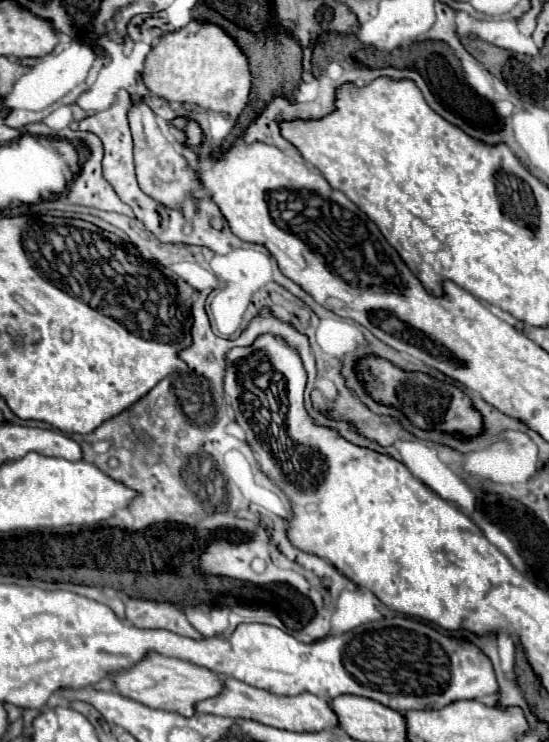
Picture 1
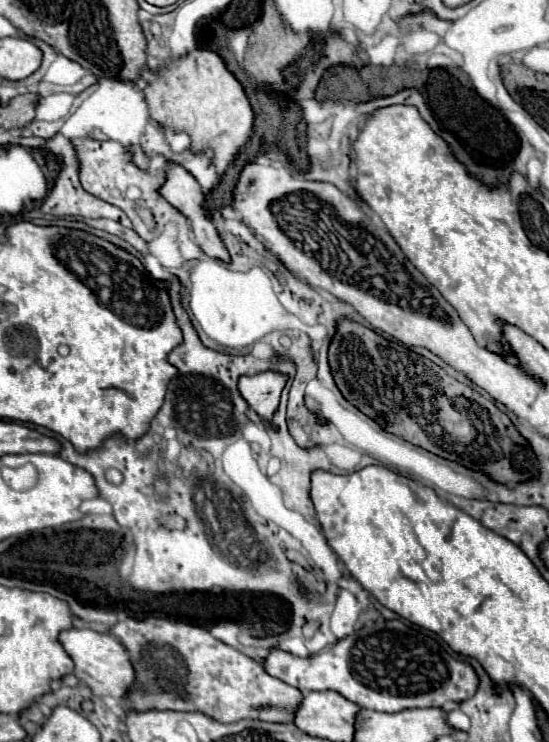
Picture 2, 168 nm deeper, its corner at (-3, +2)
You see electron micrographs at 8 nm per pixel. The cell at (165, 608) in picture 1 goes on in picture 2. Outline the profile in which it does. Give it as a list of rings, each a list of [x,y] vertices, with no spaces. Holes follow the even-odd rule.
[[[124,616],[110,632],[122,642],[134,668],[134,682],[122,698],[126,712],[202,712],[224,724],[244,718],[290,722],[294,706],[302,700],[298,688],[270,676],[240,650],[212,638],[206,628],[166,618],[134,620]]]

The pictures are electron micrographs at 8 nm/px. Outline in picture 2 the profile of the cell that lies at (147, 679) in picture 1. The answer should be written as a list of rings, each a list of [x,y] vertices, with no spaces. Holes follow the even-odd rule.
[[[68,628],[58,634],[58,642],[62,644],[64,652],[74,662],[74,676],[86,684],[96,696],[114,696],[122,698],[126,690],[130,688],[130,682],[134,678],[134,670],[130,666],[130,660],[126,658],[126,650],[122,650],[122,644],[118,638],[110,634],[98,634],[90,628]]]

